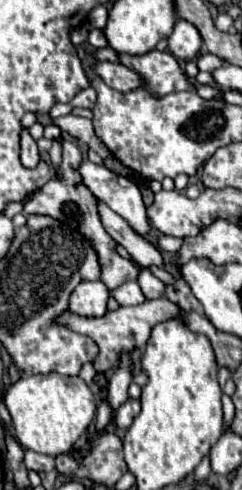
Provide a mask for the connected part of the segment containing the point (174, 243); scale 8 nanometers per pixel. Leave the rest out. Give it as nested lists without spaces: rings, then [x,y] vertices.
[[[159,236],[159,240],[157,240],[157,246],[161,248],[161,250],[165,250],[165,252],[177,252],[179,248],[181,248],[181,238],[173,238],[173,236]]]

